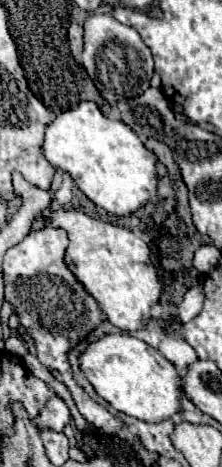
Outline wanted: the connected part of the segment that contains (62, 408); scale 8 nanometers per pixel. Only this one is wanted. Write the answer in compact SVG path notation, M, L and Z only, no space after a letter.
M58 396L48 398L46 404L40 408L38 416L32 418L32 426L34 426L38 432L42 432L42 430L62 432L68 422L70 422L70 412L68 412L66 404L64 404Z

